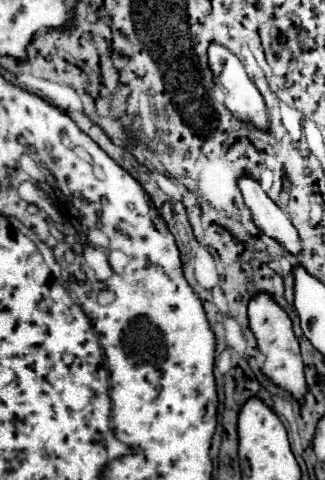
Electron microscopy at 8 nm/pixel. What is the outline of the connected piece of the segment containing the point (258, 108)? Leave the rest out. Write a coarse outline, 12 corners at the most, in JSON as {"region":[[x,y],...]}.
{"region":[[218,42],[208,64],[226,108],[256,128],[268,128],[262,94],[244,64]]}

